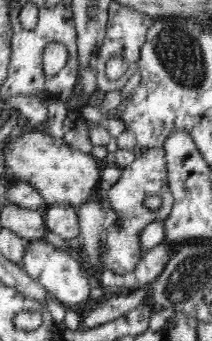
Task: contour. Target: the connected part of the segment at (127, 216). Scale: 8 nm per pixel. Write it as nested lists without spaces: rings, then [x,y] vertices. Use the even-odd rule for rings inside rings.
[[[145,148],[140,157],[131,165],[121,169],[118,181],[108,190],[110,220],[105,231],[107,247],[107,268],[117,275],[126,275],[135,269],[142,259],[140,252],[140,235],[143,227],[153,221],[165,221],[172,210],[174,197],[168,186],[168,169],[163,148]],[[159,194],[163,203],[159,209],[151,211],[144,204],[145,196]]]

